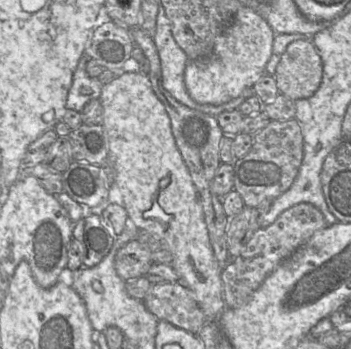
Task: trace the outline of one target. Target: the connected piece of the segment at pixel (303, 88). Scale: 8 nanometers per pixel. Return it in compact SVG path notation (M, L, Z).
M295 40L283 53L274 74L279 93L296 101L313 96L323 79L323 62L312 40Z

